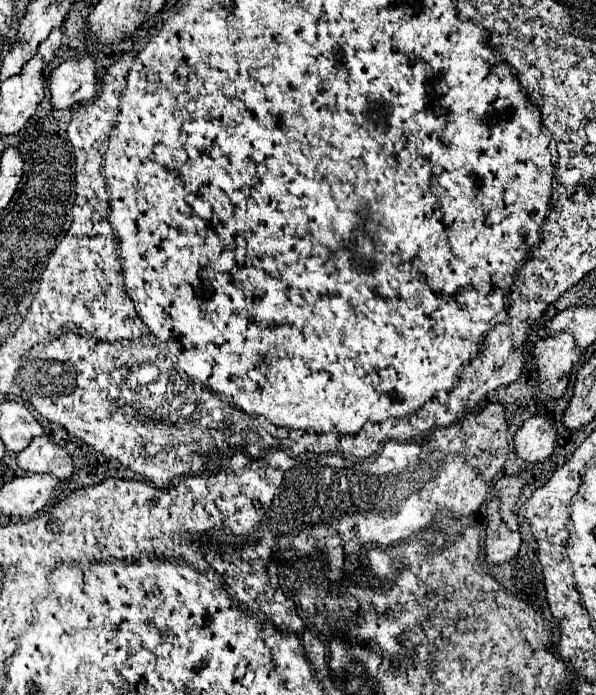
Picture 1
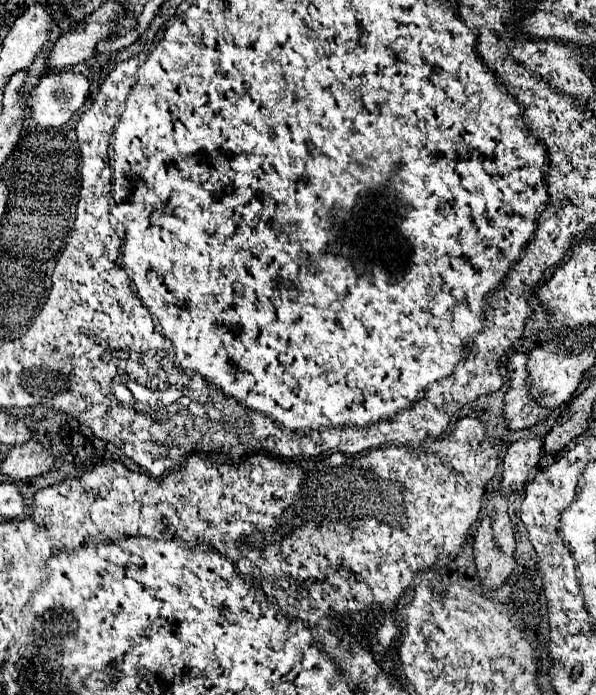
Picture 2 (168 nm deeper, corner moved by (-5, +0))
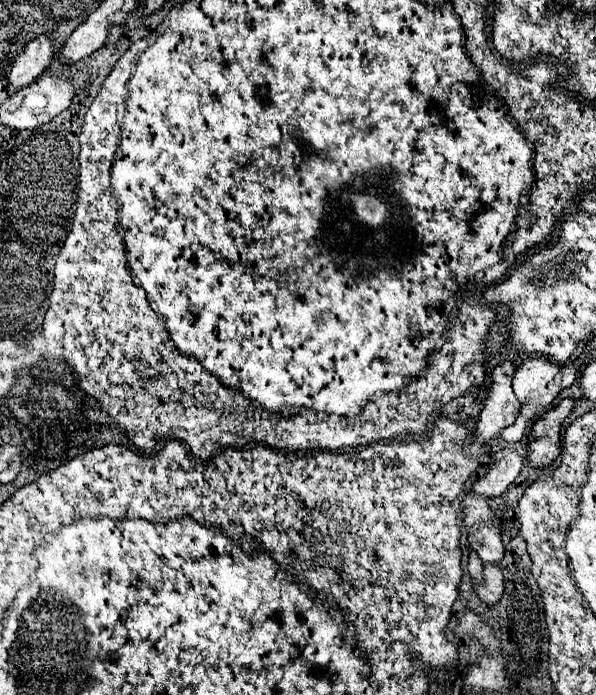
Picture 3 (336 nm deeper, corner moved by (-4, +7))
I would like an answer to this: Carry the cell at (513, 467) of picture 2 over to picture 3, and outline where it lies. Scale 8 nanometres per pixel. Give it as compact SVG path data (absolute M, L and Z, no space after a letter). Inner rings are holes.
M503 448L495 454L495 462L489 468L487 476L473 484L473 492L489 498L503 494L509 488L509 484L513 484L513 480L519 476L521 468L523 456L513 448Z

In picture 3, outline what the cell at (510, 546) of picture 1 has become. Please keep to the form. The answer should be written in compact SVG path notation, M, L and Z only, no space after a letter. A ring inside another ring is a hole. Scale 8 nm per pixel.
M469 550L469 574L473 578L473 588L479 600L487 606L493 606L505 588L501 568L497 564L483 564L475 550Z

